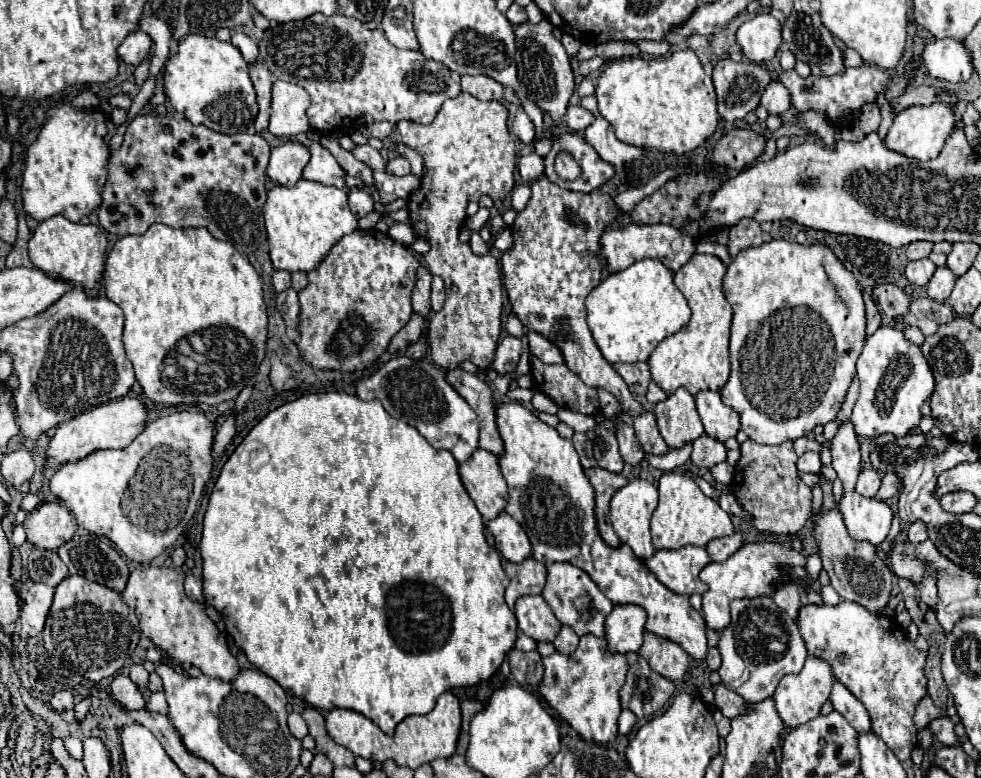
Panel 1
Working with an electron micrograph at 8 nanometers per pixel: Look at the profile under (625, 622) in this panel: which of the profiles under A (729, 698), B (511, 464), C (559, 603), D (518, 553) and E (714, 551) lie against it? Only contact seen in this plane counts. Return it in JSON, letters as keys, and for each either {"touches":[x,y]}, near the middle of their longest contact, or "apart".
{"A":"apart","B":{"touches":[641,608]},"C":{"touches":[605,621]},"D":"apart","E":"apart"}

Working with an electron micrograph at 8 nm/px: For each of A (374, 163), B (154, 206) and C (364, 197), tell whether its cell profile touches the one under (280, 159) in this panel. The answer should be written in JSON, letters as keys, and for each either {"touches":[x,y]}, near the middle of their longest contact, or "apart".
{"A":"apart","B":{"touches":[267,163]},"C":"apart"}

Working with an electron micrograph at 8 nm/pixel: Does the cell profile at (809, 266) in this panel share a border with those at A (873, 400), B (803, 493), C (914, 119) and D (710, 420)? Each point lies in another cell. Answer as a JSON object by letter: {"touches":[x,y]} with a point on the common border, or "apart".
{"A":{"touches":[859,355]},"B":{"touches":[769,443]},"C":"apart","D":{"touches":[732,409]}}

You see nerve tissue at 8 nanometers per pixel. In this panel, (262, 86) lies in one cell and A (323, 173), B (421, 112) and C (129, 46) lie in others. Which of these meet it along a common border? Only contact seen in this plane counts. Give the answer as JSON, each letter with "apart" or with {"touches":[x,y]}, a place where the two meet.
{"A":"apart","B":{"touches":[267,68]},"C":"apart"}

